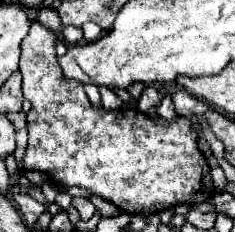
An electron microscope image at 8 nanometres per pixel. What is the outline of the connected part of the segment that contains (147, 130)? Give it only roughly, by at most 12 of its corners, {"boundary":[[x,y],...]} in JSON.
{"boundary":[[32,19],[24,167],[130,215],[206,201],[190,119],[92,109]]}

